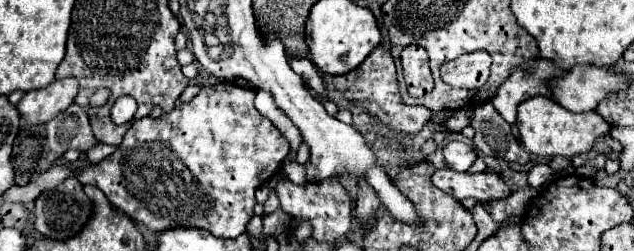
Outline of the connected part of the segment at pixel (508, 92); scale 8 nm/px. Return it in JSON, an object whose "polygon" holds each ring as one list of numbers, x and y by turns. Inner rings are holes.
{"polygon":[[543,57,523,61,521,65,517,65,517,69,513,69,509,79,499,87,491,103,501,113,501,117,513,125,517,105,535,95,553,95,549,83,557,77,563,77,563,73,567,71,569,69,561,69,555,61]]}

